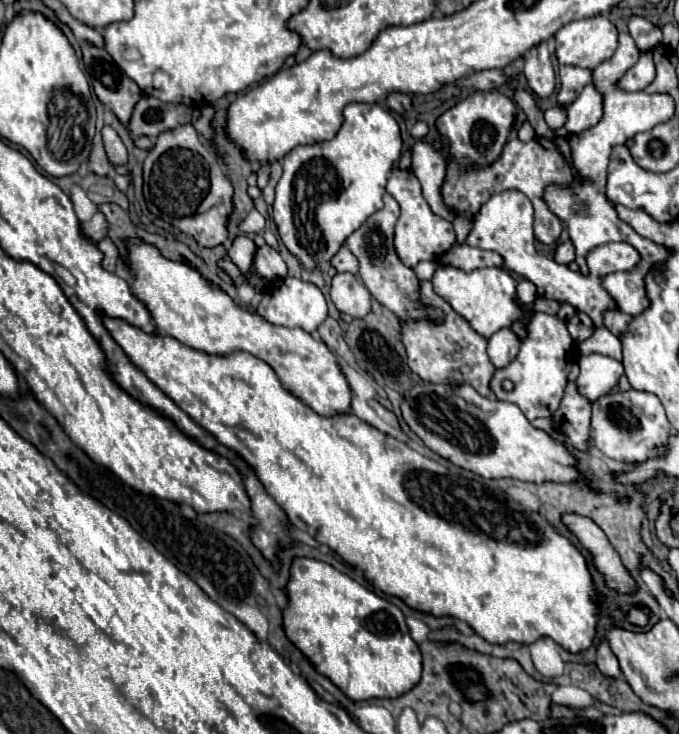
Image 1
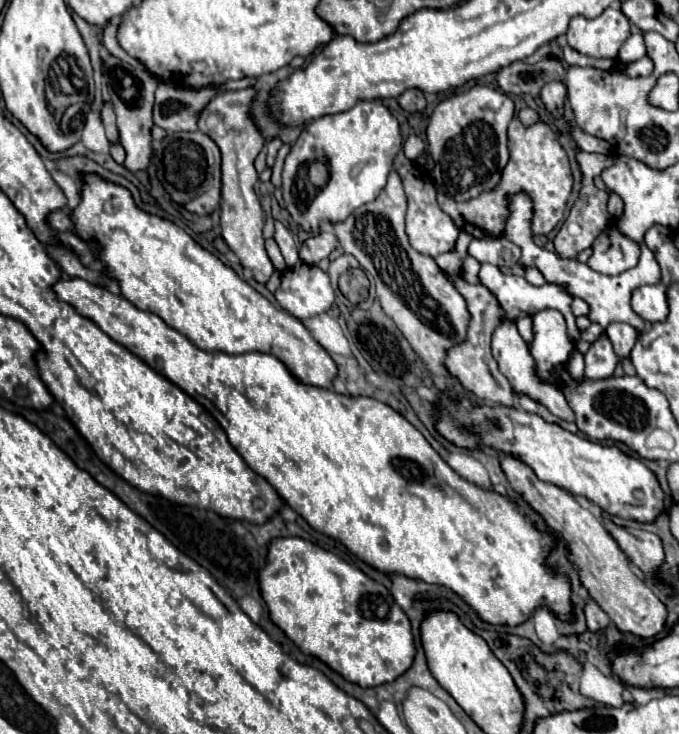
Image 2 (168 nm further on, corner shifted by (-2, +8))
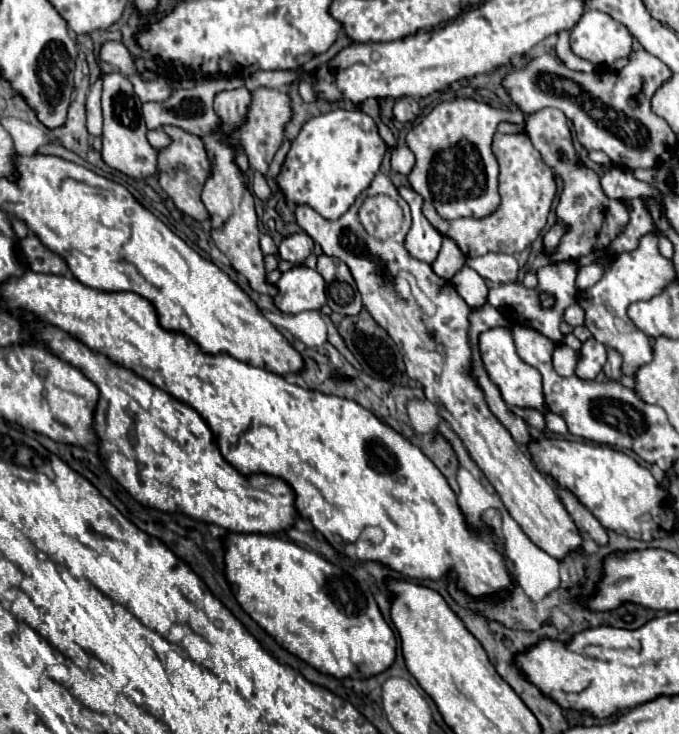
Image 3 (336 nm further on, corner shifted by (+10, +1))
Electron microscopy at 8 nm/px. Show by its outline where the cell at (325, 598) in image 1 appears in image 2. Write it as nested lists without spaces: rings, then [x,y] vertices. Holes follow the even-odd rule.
[[[300,537],[274,539],[270,543],[268,563],[260,571],[260,589],[270,609],[270,619],[288,635],[288,639],[292,639],[302,653],[324,661],[346,681],[360,687],[376,687],[396,681],[412,665],[416,647],[406,613],[384,585],[376,583],[338,555]]]

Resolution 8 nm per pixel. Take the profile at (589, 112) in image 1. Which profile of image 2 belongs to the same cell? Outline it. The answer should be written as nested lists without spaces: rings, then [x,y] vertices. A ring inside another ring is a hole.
[[[644,57],[644,59],[638,59],[634,63],[628,63],[622,69],[622,73],[628,75],[628,77],[648,77],[648,75],[652,75],[652,71],[654,71],[654,63],[652,63],[650,57]]]

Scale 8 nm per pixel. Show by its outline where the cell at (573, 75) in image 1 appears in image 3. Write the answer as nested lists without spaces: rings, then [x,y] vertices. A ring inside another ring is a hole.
[[[562,30],[558,34],[558,44],[556,44],[556,54],[558,58],[572,70],[580,70],[580,72],[594,72],[594,64],[584,60],[584,58],[578,58],[572,48],[570,48],[570,30]]]

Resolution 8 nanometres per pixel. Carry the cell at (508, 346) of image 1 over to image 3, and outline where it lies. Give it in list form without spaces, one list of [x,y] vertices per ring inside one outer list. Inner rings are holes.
[[[492,328],[486,330],[484,334],[480,334],[478,338],[478,350],[482,356],[482,364],[490,376],[490,380],[498,386],[504,402],[508,406],[520,406],[520,408],[536,408],[540,412],[544,412],[546,404],[544,404],[544,394],[542,394],[542,376],[536,368],[528,366],[518,354],[516,354],[516,346],[514,346],[514,338],[510,334],[508,328]]]

